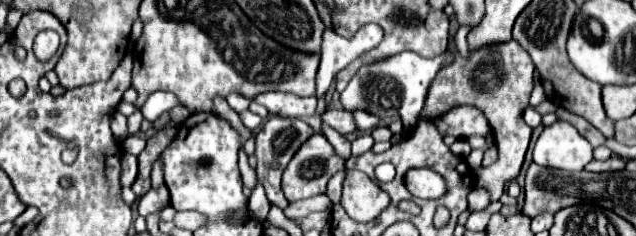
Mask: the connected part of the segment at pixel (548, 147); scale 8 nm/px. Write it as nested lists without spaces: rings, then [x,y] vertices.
[[[555,121],[545,127],[533,149],[533,161],[537,165],[565,171],[581,171],[591,159],[591,143],[565,121]]]

